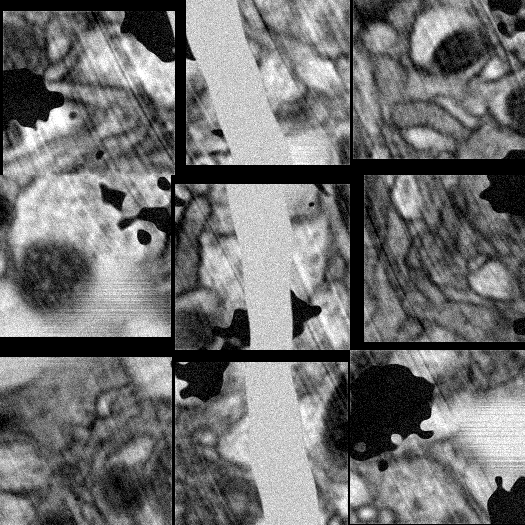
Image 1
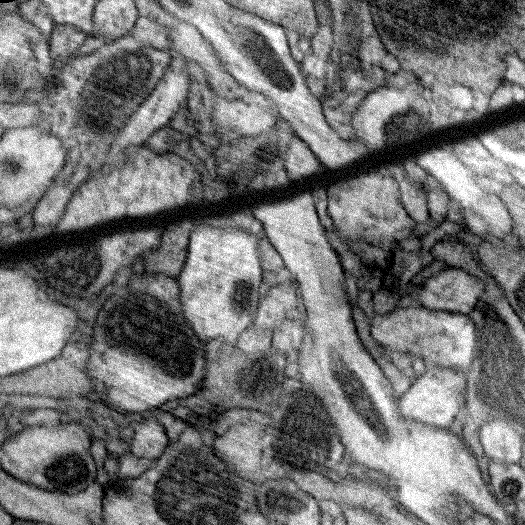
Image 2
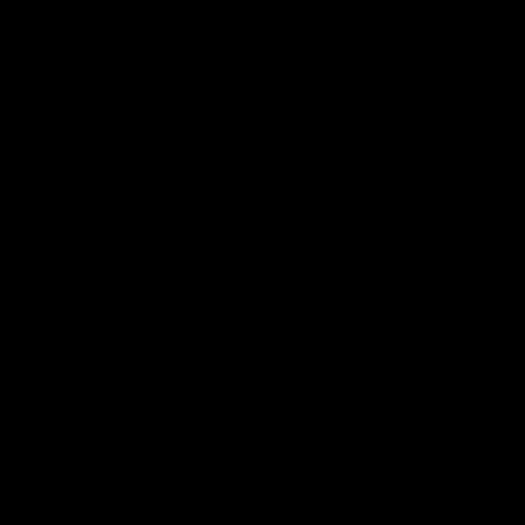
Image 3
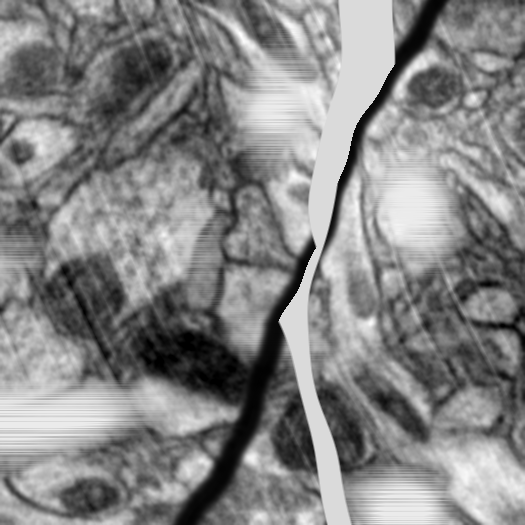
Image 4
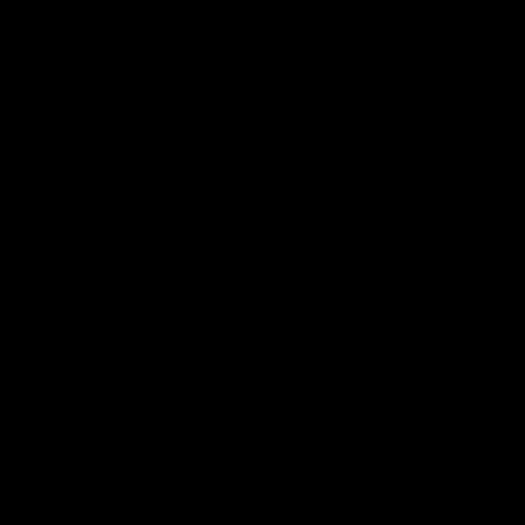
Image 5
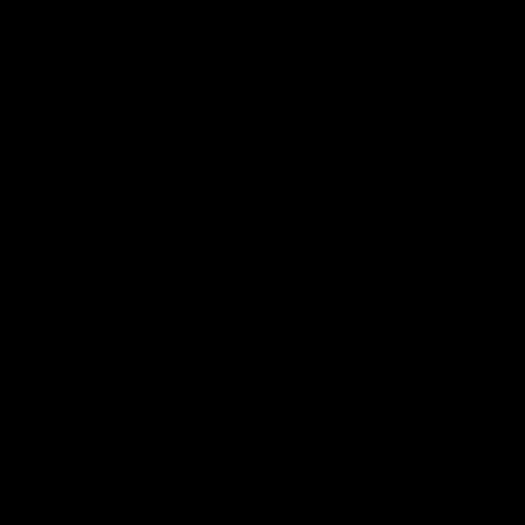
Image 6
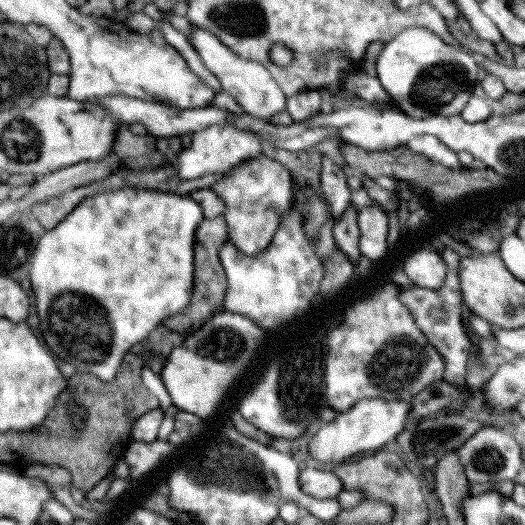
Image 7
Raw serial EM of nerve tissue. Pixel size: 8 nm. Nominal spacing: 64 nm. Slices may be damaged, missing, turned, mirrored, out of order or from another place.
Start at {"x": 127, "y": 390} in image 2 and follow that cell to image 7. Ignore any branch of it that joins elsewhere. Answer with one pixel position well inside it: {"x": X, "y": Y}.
{"x": 212, "y": 377}

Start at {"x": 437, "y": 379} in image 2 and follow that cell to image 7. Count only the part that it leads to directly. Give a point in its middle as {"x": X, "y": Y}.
{"x": 374, "y": 422}

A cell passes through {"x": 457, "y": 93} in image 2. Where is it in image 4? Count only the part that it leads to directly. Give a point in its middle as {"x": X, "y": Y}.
{"x": 485, "y": 61}

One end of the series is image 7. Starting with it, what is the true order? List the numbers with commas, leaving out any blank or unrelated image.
7, 1, 4, 2

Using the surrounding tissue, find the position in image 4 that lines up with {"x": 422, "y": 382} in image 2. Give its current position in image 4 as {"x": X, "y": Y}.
{"x": 466, "y": 387}

